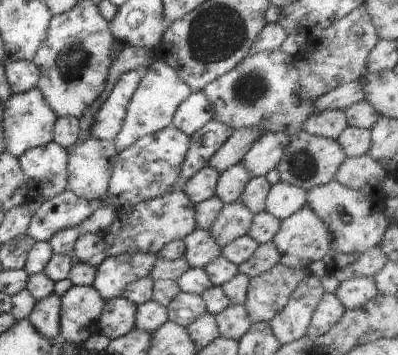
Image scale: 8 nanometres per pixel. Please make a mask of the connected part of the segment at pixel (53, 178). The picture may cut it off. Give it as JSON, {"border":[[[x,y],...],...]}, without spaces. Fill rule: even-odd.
{"border":[[[52,141],[44,147],[28,149],[18,157],[22,171],[28,180],[34,181],[40,191],[38,197],[52,199],[67,189],[67,151]]]}

